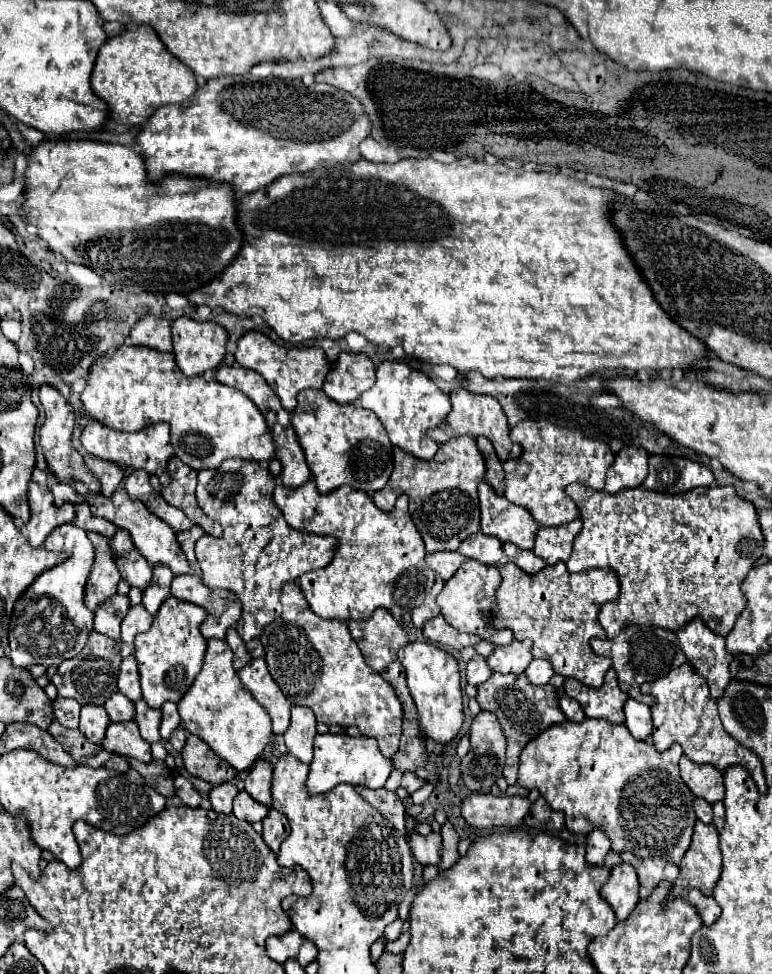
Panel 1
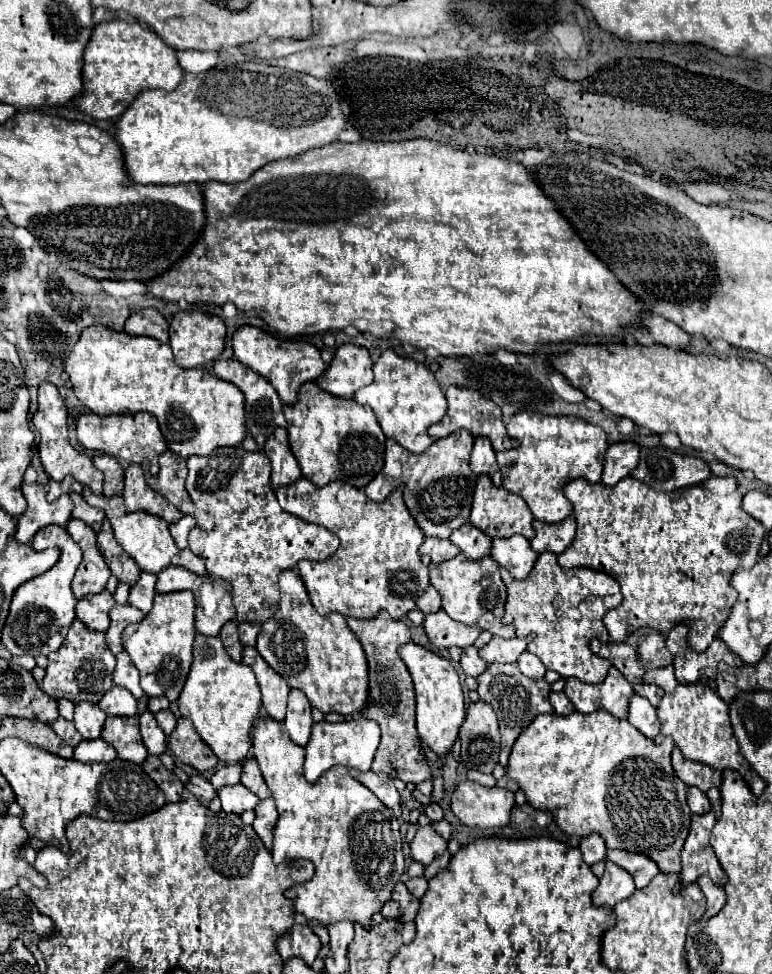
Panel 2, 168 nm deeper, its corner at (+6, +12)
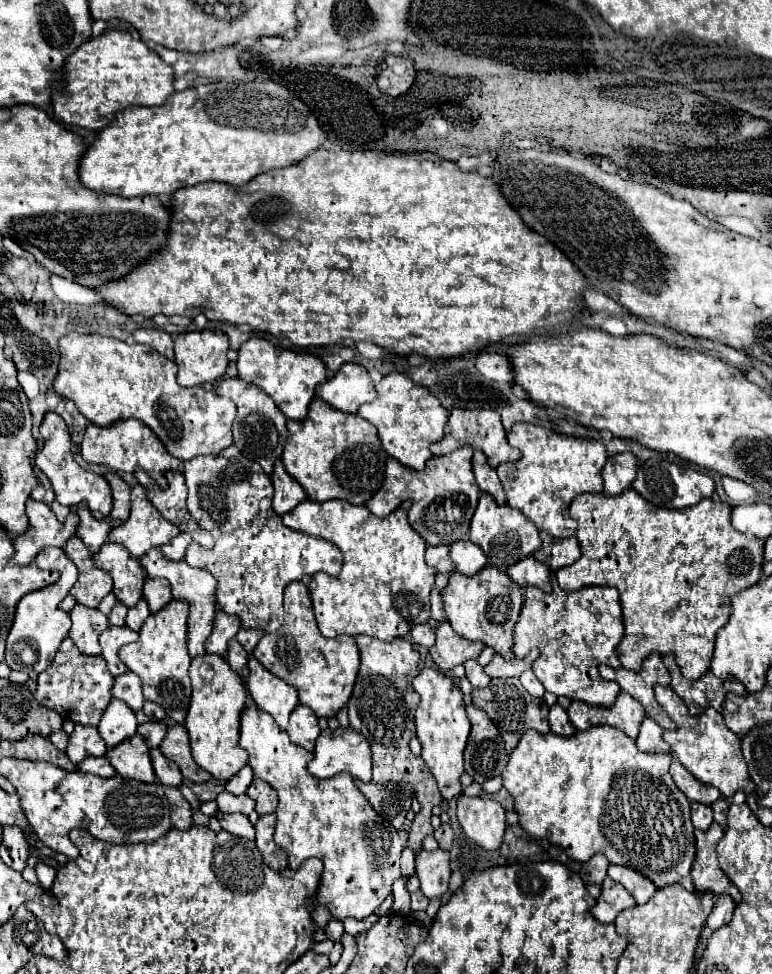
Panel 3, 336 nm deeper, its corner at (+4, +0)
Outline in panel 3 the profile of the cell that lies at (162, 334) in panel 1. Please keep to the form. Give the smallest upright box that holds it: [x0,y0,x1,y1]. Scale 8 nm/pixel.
[133,328,173,360]

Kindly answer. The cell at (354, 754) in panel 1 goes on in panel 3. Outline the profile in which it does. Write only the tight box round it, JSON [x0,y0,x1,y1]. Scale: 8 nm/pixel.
[307,726,371,782]

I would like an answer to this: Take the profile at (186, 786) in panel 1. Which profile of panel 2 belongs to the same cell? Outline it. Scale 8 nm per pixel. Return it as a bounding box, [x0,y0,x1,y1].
[185,776,215,802]

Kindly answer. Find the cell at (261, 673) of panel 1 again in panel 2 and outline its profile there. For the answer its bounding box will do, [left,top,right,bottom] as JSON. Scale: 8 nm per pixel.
[241,646,289,722]

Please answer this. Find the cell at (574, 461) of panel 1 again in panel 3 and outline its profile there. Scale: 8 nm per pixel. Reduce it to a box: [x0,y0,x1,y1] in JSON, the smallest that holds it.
[497,424,607,538]

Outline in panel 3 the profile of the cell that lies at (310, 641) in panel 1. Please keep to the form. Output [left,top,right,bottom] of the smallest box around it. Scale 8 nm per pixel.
[253,582,359,718]

